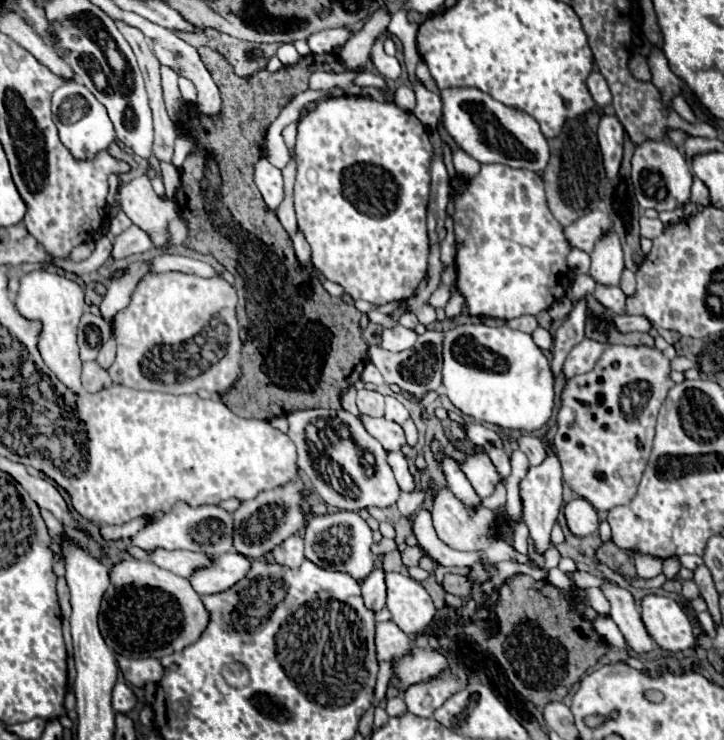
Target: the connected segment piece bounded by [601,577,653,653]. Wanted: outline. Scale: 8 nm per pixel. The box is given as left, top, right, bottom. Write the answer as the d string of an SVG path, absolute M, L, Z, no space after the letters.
M603 577L603 585L601 585L603 595L607 597L607 601L611 603L611 611L609 617L617 623L617 627L621 629L621 633L625 635L629 647L635 653L647 653L653 649L653 639L647 633L643 621L641 621L641 609L635 603L633 595L617 585L615 581Z

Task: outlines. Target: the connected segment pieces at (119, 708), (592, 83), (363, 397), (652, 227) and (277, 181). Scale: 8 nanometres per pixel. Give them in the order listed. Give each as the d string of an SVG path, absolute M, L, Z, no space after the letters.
M117 681L113 687L111 705L113 705L113 711L117 711L117 713L129 713L137 705L137 697L127 683Z
M591 73L587 77L587 89L589 89L593 101L597 103L597 107L605 107L611 103L611 91L601 73Z
M361 389L357 393L357 407L361 413L371 415L371 417L383 417L385 411L385 401L383 395L377 391L369 391L369 389Z
M641 217L641 235L647 239L655 239L657 235L661 235L661 231L665 229L665 225L659 219L649 219L649 217Z
M259 157L259 161L253 165L255 169L255 185L259 187L265 203L277 211L279 203L283 201L283 177L277 167L273 167L265 157Z

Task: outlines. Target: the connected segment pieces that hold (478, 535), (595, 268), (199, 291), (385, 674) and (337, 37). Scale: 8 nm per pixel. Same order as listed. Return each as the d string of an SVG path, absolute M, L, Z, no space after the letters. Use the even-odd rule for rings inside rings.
M429 481L429 489L433 489L433 493L431 493L431 497L433 497L433 509L431 509L433 525L435 525L437 537L443 543L447 543L449 547L459 549L459 551L471 551L471 549L483 549L483 547L491 545L493 541L497 541L499 529L495 523L495 511L505 505L505 487L503 485L499 485L499 489L495 491L495 495L489 497L489 501L483 501L473 511L463 501L459 501L451 493L449 487L439 487L435 481Z
M613 229L601 235L591 251L591 269L589 275L603 285L619 285L619 275L625 269L623 251L619 237Z
M179 271L169 273L151 273L143 275L137 283L137 289L131 295L129 305L119 311L113 319L113 335L117 343L117 357L115 363L109 369L109 375L113 383L121 383L133 389L141 391L161 391L161 393L173 393L173 395L189 395L197 393L199 389L219 393L223 395L239 377L239 359L241 359L241 337L239 337L239 323L235 315L237 305L237 293L235 289L221 277L197 277L187 275ZM197 335L209 335L211 339L199 339L199 355L191 353L191 345L185 345L185 341L197 337Z
M380 662L377 674L377 689L375 689L375 699L373 699L373 707L377 703L381 703L381 699L385 699L389 681L393 678L393 666L390 662Z
M327 29L327 31L319 31L311 35L307 43L313 53L331 53L337 45L345 45L349 37L351 35L347 29Z

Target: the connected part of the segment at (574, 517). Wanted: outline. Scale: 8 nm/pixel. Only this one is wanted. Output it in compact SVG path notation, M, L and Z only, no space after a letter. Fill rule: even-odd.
M581 497L573 499L571 503L565 505L563 511L565 511L565 517L567 517L567 525L575 535L583 537L583 535L597 531L597 527L599 527L597 511L585 499L581 499Z

